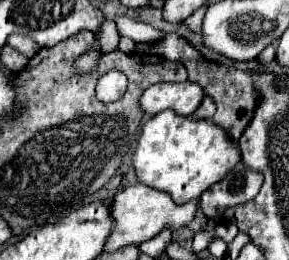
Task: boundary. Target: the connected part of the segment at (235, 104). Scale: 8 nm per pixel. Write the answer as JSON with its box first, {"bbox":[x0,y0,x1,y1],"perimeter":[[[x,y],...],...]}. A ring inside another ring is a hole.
{"bbox":[137,34,259,142],"perimeter":[[[165,34],[165,38],[153,46],[145,46],[145,44],[137,44],[139,52],[147,52],[147,54],[159,54],[167,60],[173,60],[173,62],[181,62],[185,68],[187,68],[187,74],[189,74],[189,80],[203,86],[203,94],[213,98],[215,106],[217,106],[217,112],[215,116],[211,118],[213,124],[221,126],[229,136],[231,140],[239,142],[243,130],[249,126],[249,122],[253,120],[253,114],[255,114],[255,108],[259,104],[259,92],[255,90],[255,84],[251,80],[251,76],[247,76],[245,72],[241,70],[235,70],[235,68],[221,68],[217,64],[211,64],[207,62],[187,40],[179,38],[177,34]]]}

